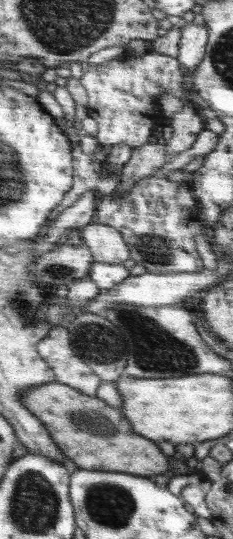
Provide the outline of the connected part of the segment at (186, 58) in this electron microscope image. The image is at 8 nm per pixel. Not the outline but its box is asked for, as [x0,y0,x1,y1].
[178,22,208,73]

